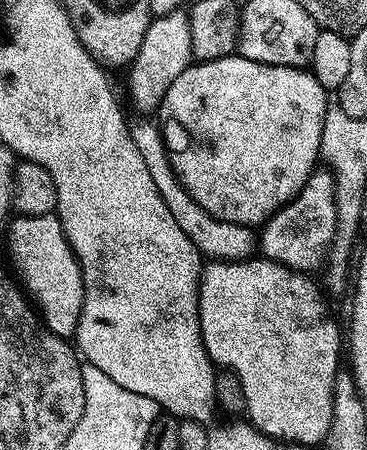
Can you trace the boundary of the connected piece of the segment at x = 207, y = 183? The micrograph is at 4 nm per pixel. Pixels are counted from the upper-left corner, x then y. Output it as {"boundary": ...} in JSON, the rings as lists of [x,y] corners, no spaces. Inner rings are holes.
{"boundary":[[[232,56],[229,58],[218,58],[208,62],[196,61],[188,66],[173,84],[169,84],[169,92],[163,97],[163,103],[159,105],[157,111],[157,121],[163,132],[163,143],[167,145],[167,159],[171,162],[175,174],[181,180],[181,184],[217,220],[229,220],[233,224],[250,226],[252,228],[262,227],[268,218],[272,218],[286,202],[296,198],[301,192],[301,188],[309,180],[309,176],[315,173],[317,163],[321,158],[321,132],[325,128],[325,112],[329,105],[329,91],[324,88],[310,69],[297,66],[270,66],[254,62],[242,56]]]}

